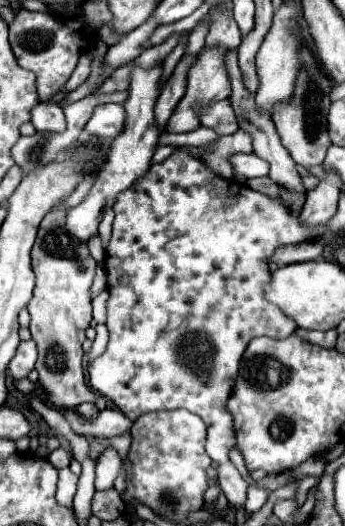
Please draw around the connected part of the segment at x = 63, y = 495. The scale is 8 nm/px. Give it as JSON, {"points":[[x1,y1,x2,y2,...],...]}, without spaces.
{"points":[[70,468,60,470,60,478,58,478,58,490,56,490,56,500,62,506,72,506,72,498,76,494,76,484,78,484,78,476,70,472]]}

